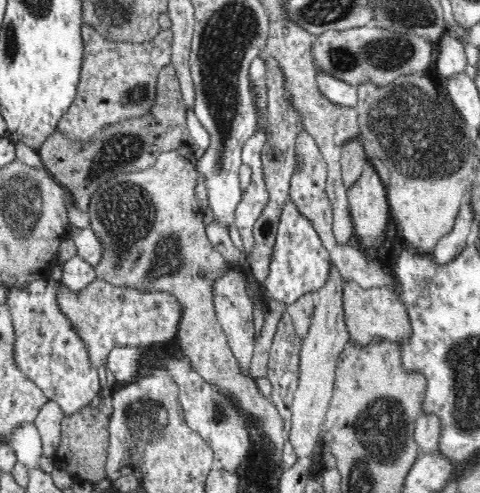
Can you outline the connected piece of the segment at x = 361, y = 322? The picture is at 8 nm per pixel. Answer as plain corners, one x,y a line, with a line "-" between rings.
346,280
346,284
343,284
343,286
344,294
342,294
342,305
344,305
344,321
346,321
346,327
351,337
348,343
364,346
370,341
376,340
377,337
384,337
387,340
398,342
400,342
400,340
407,341
408,338
410,338
410,334
412,334
412,325
406,307
392,289
388,287
363,289
356,286
351,280

